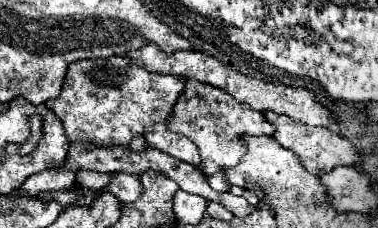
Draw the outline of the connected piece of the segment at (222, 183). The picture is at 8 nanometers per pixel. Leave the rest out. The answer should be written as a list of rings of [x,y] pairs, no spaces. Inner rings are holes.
[[[220,168],[220,172],[216,172],[216,174],[212,174],[212,176],[206,176],[206,182],[208,182],[214,190],[218,190],[218,192],[228,192],[228,190],[230,190],[228,180],[224,180],[224,172],[226,172],[226,168]]]

